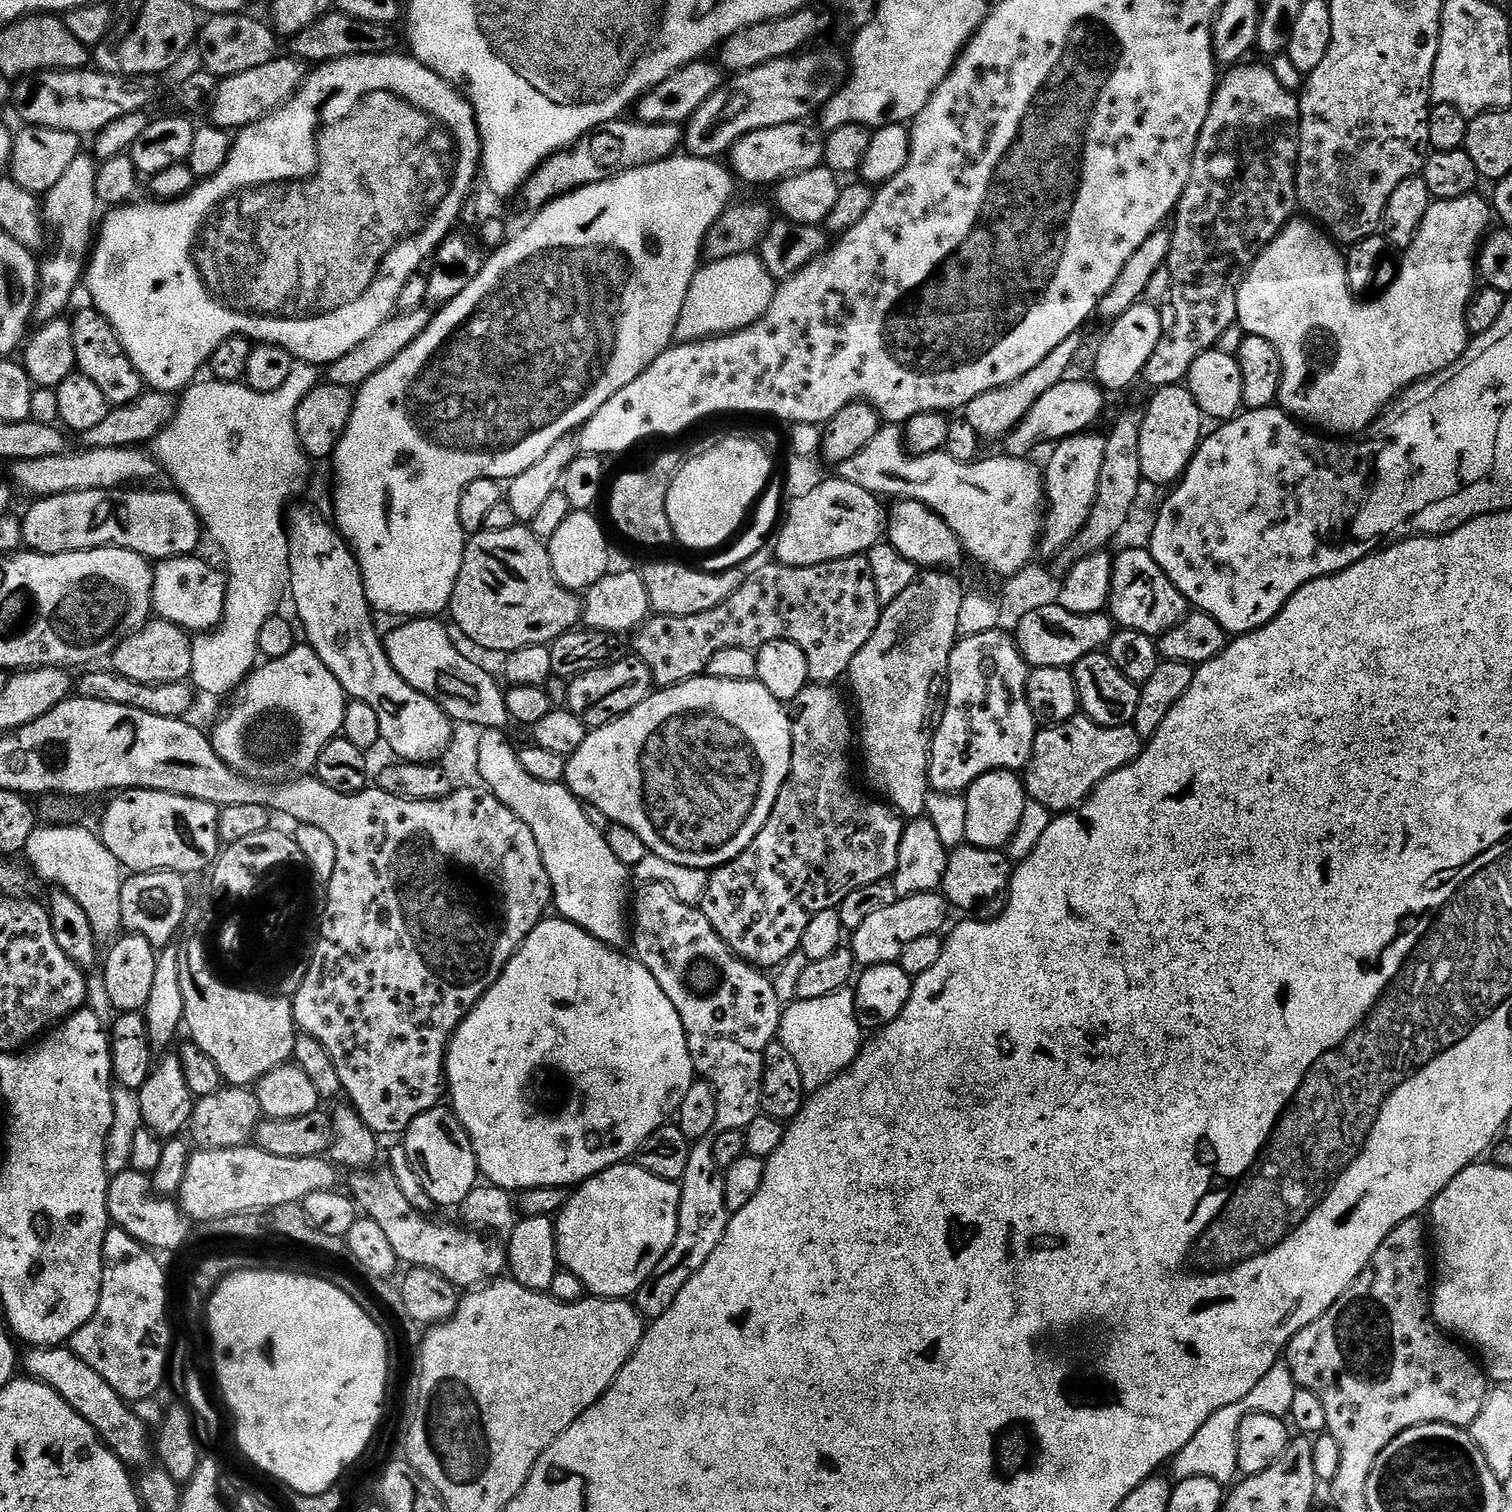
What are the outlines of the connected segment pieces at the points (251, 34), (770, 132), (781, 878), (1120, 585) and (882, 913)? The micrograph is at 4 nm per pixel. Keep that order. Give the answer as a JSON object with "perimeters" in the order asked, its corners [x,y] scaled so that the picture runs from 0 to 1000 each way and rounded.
{"perimeters":[[[[140,9],[134,14],[131,21],[131,32],[134,45],[144,52],[157,50],[160,46],[168,46],[168,44],[176,44],[183,39],[184,24],[177,15],[162,9]]],[[[537,81],[509,83],[507,86],[499,86],[499,89],[491,90],[484,97],[483,105],[483,113],[487,120],[513,123],[522,116],[527,116],[544,109],[545,90],[543,85]]],[[[535,452],[534,454],[530,456],[530,459],[528,459],[528,462],[522,464],[524,503],[522,504],[522,512],[512,530],[512,536],[504,546],[504,549],[501,549],[499,557],[496,557],[496,560],[493,560],[493,562],[491,562],[491,565],[488,565],[488,567],[480,570],[477,574],[470,575],[468,581],[467,591],[464,596],[464,603],[467,604],[470,612],[472,612],[472,615],[476,618],[478,623],[480,623],[480,626],[485,632],[503,642],[513,642],[520,637],[524,631],[529,629],[530,618],[533,618],[533,612],[536,612],[536,607],[539,603],[550,601],[555,601],[557,596],[562,591],[565,591],[565,589],[567,589],[570,586],[575,586],[581,582],[588,581],[594,573],[594,560],[597,557],[599,543],[595,538],[585,531],[584,528],[576,529],[573,524],[566,522],[566,519],[563,517],[563,505],[561,503],[561,497],[563,496],[563,492],[565,495],[565,476],[563,479],[563,475],[561,474],[561,468],[558,466],[558,462],[552,458],[553,456],[552,454],[546,452]]],[[[760,363],[745,364],[735,371],[735,390],[732,404],[741,416],[747,415],[763,422],[773,418],[777,413],[786,407],[786,396],[781,393],[779,388],[771,382],[769,374],[763,372]]],[[[621,589],[593,594],[591,599],[586,599],[586,602],[580,602],[575,604],[575,607],[573,607],[573,610],[570,610],[570,612],[563,617],[562,626],[567,638],[577,640],[581,638],[593,637],[597,628],[602,623],[624,617],[627,603],[628,604],[628,599]]]]}

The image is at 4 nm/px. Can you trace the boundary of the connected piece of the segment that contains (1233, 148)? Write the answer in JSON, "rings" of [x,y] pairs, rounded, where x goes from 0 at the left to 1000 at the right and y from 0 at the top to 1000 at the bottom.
{"rings":[[[825,42],[813,44],[805,55],[798,81],[790,97],[787,118],[774,148],[775,157],[771,177],[776,187],[774,199],[778,210],[774,212],[774,222],[766,226],[766,231],[761,234],[761,239],[757,243],[756,253],[759,253],[762,258],[785,252],[790,237],[802,232],[808,221],[818,214],[817,195],[820,188],[831,170],[852,149],[858,138],[857,105],[860,99],[860,67],[858,62],[853,61],[840,46]]]}

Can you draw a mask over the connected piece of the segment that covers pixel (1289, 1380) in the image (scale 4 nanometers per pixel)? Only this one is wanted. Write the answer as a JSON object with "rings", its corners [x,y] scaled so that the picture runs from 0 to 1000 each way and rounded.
{"rings":[[[845,901],[840,906],[837,906],[835,914],[832,914],[832,917],[829,917],[829,919],[824,922],[824,925],[816,927],[816,930],[808,930],[808,933],[806,933],[806,935],[801,937],[798,943],[795,943],[795,946],[792,946],[792,948],[790,948],[787,954],[784,954],[783,958],[774,968],[774,971],[778,973],[777,978],[782,979],[784,978],[803,978],[807,981],[814,982],[820,974],[819,943],[821,943],[821,938],[824,938],[827,934],[840,934],[847,938],[851,937],[856,930],[858,917],[856,909],[851,901]]]}

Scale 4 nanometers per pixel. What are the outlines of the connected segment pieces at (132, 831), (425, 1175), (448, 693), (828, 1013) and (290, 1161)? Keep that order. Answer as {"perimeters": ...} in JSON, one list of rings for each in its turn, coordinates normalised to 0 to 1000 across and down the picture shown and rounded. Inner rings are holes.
{"perimeters":[[[[86,521],[72,529],[74,530],[66,542],[65,552],[85,577],[137,577],[147,563],[144,552],[146,534],[144,532],[99,521]]],[[[289,731],[276,737],[274,742],[266,750],[266,756],[269,763],[271,763],[271,771],[279,782],[279,787],[284,790],[286,797],[301,800],[304,798],[312,786],[316,783],[316,773],[313,758],[311,750],[296,731]]],[[[276,408],[270,411],[257,420],[255,420],[255,429],[256,435],[258,435],[261,443],[269,450],[269,452],[273,454],[277,458],[282,459],[292,470],[296,472],[300,478],[312,479],[315,482],[323,481],[334,482],[337,478],[334,466],[334,457],[331,455],[329,450],[319,440],[310,435],[299,423],[296,415],[288,408]]],[[[558,653],[546,660],[526,661],[518,667],[515,689],[522,694],[522,700],[528,702],[528,708],[534,721],[544,717],[560,708],[569,697],[570,681],[566,673],[565,655]]],[[[169,758],[128,761],[123,771],[123,779],[118,789],[119,800],[125,808],[142,808],[150,804],[174,802],[184,798],[198,796],[208,787],[222,786],[223,771],[214,765],[208,766],[184,766]]]]}

